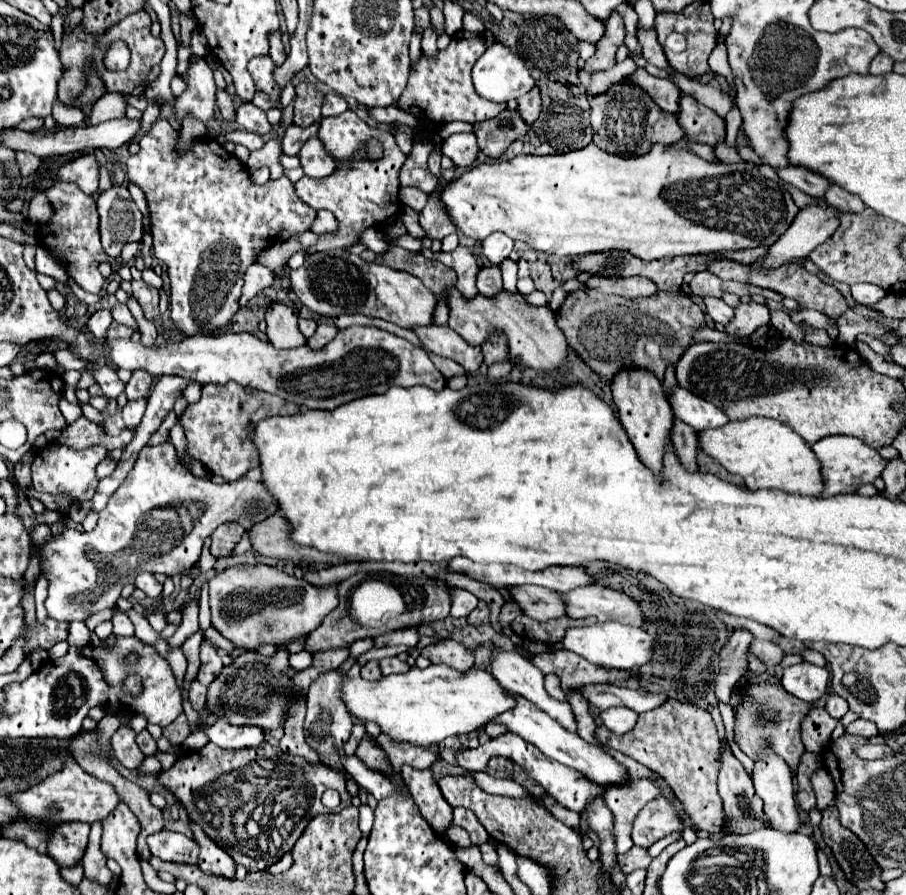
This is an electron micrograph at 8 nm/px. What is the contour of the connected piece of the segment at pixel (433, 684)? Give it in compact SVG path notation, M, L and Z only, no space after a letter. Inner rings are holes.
M354 665L344 675L340 691L346 709L354 719L362 723L374 721L380 731L396 743L410 743L426 749L446 737L484 727L492 717L514 705L512 697L508 697L490 673L480 669L456 673L454 669L448 669L448 665L430 665L426 669L412 667L408 673L388 675L380 681L366 681L360 675L360 667Z

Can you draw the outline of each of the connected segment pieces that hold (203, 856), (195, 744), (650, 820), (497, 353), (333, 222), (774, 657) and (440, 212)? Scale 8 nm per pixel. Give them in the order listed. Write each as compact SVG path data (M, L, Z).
M192 825L192 831L194 831L194 839L200 843L198 867L204 873L220 875L220 877L226 877L226 879L234 879L236 863L232 861L232 857L228 857L228 853L224 849L220 849L220 845L216 845L210 837L200 833L200 829L196 829L196 825Z
M192 731L190 737L184 741L184 747L190 749L190 751L196 751L196 749L202 749L202 745L208 743L208 737L204 731Z
M662 795L656 801L650 801L638 813L634 821L634 829L632 829L632 841L640 847L650 847L654 841L670 833L684 831L686 815L688 813L684 811L684 805L676 795L672 799Z
M490 337L482 345L482 353L484 353L484 363L486 365L494 365L498 361L504 361L508 357L508 347L506 347L504 337Z
M320 209L320 211L318 211L318 217L316 217L314 225L312 225L312 231L322 235L322 233L332 233L332 231L336 231L336 229L338 229L338 219L336 219L330 211Z
M754 639L754 641L750 643L750 651L756 653L762 661L766 661L768 667L778 665L778 663L784 659L784 655L786 655L776 643L772 643L772 641L762 641L762 639Z
M436 191L428 195L426 207L420 211L420 225L430 239L444 239L456 231L452 229L452 221L444 217L444 209L440 209L440 201L436 201Z

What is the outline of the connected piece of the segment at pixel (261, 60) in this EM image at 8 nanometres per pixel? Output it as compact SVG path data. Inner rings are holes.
M260 55L260 57L254 57L248 65L254 81L256 81L256 89L262 89L266 91L274 101L280 103L280 97L282 97L282 89L280 85L276 83L274 79L274 69L276 69L276 63L268 57L268 55Z

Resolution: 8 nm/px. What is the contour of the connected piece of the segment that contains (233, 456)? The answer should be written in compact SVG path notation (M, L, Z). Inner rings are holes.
M234 381L226 385L208 383L202 387L202 399L196 405L190 405L180 419L188 437L188 453L202 461L210 473L220 475L224 481L236 481L260 465L256 447L248 439L248 433L258 421L272 415L284 415L284 407L286 401L272 393L240 387Z

